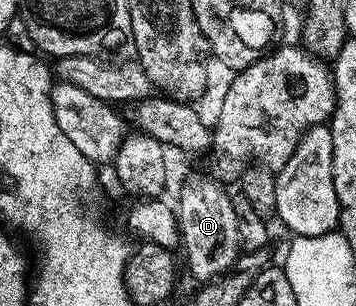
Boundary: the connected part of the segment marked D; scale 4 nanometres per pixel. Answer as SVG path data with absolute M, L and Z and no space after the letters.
M206 175L192 176L183 185L176 202L180 247L186 250L190 275L198 279L199 284L209 283L211 279L225 275L228 269L232 269L239 255L243 254L234 199L221 187L223 184L217 178L214 179Z

